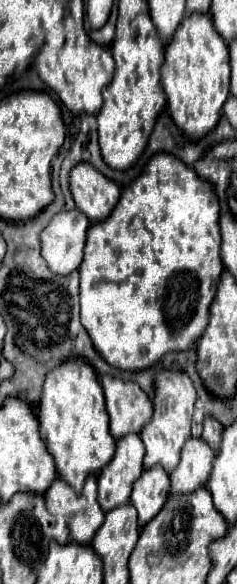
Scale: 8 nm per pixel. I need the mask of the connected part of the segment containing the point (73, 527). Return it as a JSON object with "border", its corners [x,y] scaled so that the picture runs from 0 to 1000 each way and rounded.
{"border":[[[392,813],[367,817],[342,848],[308,844],[308,837],[266,820],[232,820],[190,844],[190,861],[224,882],[291,889],[291,920],[300,926],[342,933],[376,933],[392,926],[392,916],[443,892],[443,878],[409,861],[409,817]]]}

